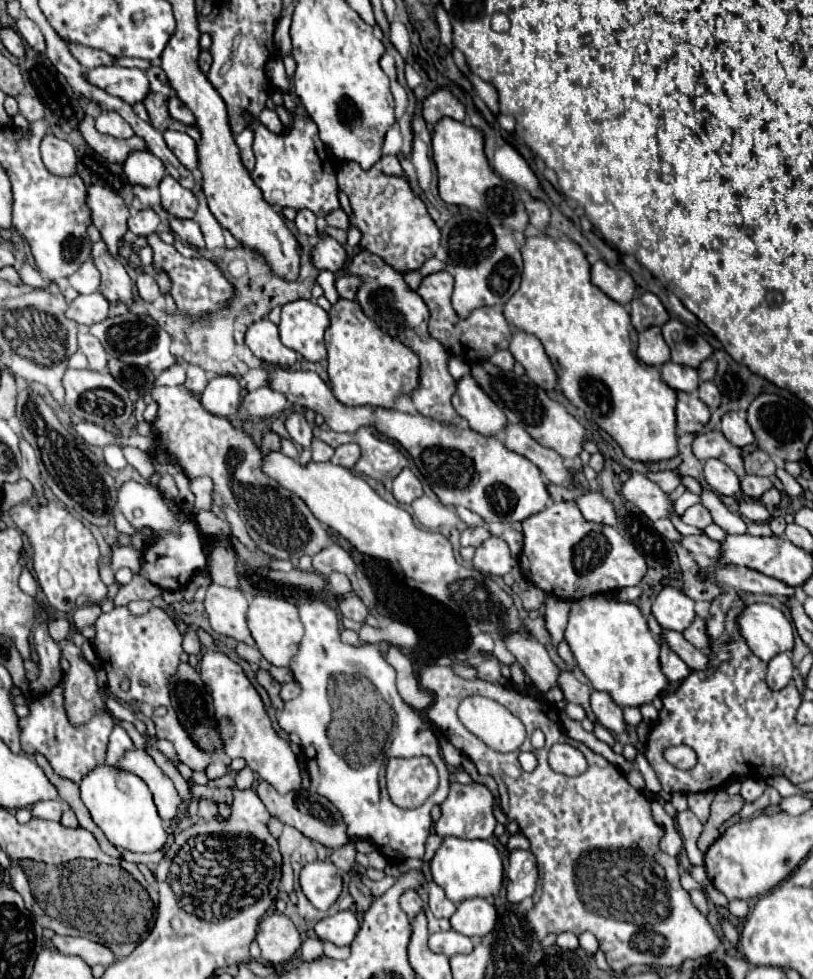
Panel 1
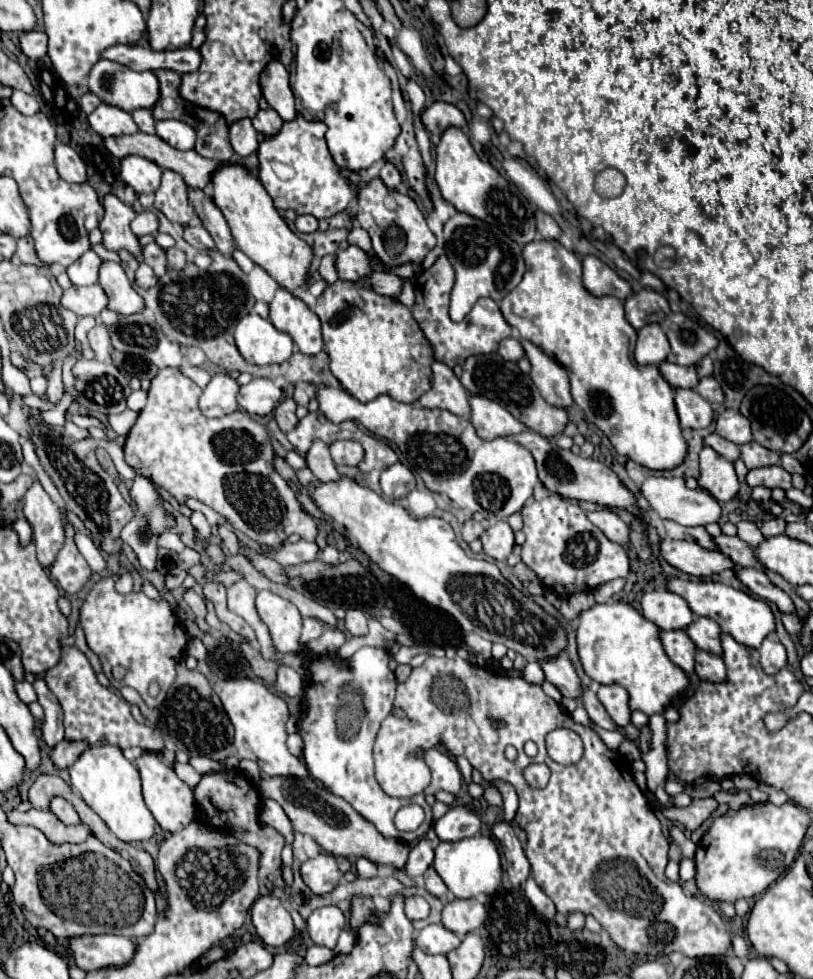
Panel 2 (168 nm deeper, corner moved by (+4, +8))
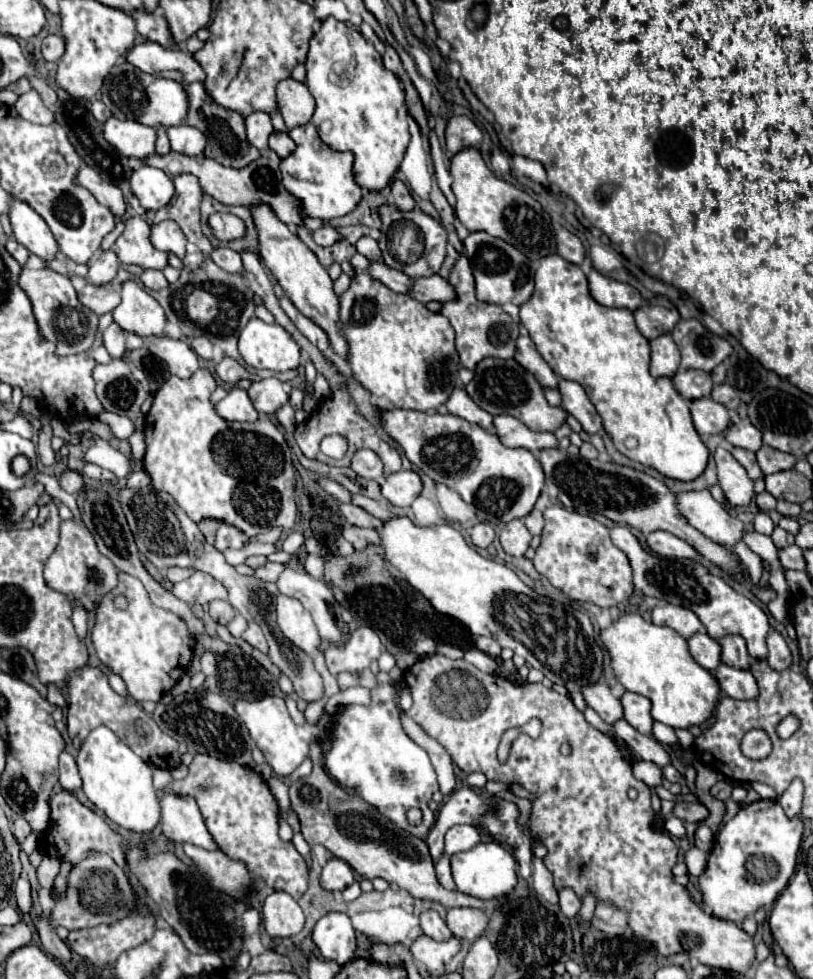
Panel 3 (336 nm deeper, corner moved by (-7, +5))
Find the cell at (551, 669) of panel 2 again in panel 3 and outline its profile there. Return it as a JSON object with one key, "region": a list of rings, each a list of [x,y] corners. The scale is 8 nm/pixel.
{"region":[[[599,682],[599,686],[587,686],[587,690],[583,690],[585,702],[609,724],[613,726],[615,722],[619,722],[623,718],[623,706],[621,700],[615,698],[609,690],[607,684]]]}

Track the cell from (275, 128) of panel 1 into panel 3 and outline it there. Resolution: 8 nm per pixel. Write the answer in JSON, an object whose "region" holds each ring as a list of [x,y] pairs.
{"region":[[[273,132],[271,138],[269,138],[269,148],[279,158],[287,158],[295,150],[295,142],[287,134],[283,134],[283,132]]]}

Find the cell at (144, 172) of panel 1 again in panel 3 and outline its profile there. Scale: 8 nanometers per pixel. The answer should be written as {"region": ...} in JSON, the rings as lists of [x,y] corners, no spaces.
{"region":[[[141,166],[131,176],[131,190],[145,210],[159,210],[169,204],[175,194],[173,180],[159,168]]]}

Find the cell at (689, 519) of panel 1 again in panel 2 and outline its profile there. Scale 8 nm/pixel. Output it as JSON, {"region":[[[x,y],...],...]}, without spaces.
{"region":[[[646,477],[644,483],[640,485],[642,495],[646,497],[646,501],[650,503],[650,507],[662,517],[662,519],[670,519],[676,521],[680,525],[686,527],[694,527],[694,525],[706,525],[706,523],[716,523],[720,519],[720,505],[718,501],[704,489],[688,489],[684,485],[684,479],[678,477]]]}

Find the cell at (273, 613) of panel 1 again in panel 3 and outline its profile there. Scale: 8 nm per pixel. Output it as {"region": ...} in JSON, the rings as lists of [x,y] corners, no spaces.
{"region":[[[279,594],[277,624],[279,624],[281,632],[309,656],[313,656],[319,650],[321,638],[317,634],[313,618],[311,618],[311,614],[307,614],[307,610],[303,608],[303,604],[297,598]]]}

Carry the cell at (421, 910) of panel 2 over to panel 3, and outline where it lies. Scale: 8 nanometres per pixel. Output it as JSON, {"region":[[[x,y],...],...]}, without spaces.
{"region":[[[427,910],[421,914],[421,930],[423,930],[423,934],[427,934],[429,938],[433,938],[437,942],[445,942],[445,940],[453,938],[451,930],[447,928],[447,924],[439,918],[439,914],[435,910]]]}

